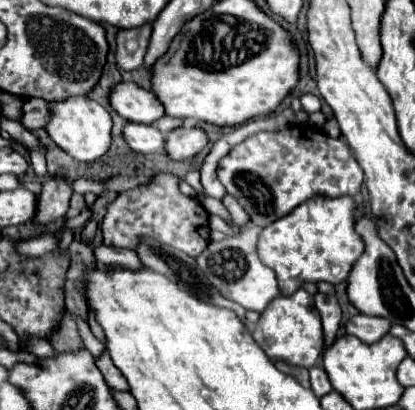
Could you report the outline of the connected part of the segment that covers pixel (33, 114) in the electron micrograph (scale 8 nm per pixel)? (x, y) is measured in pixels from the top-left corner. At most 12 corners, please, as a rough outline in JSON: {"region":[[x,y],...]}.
{"region":[[25,100],[21,124],[29,130],[45,128],[51,102]]}

